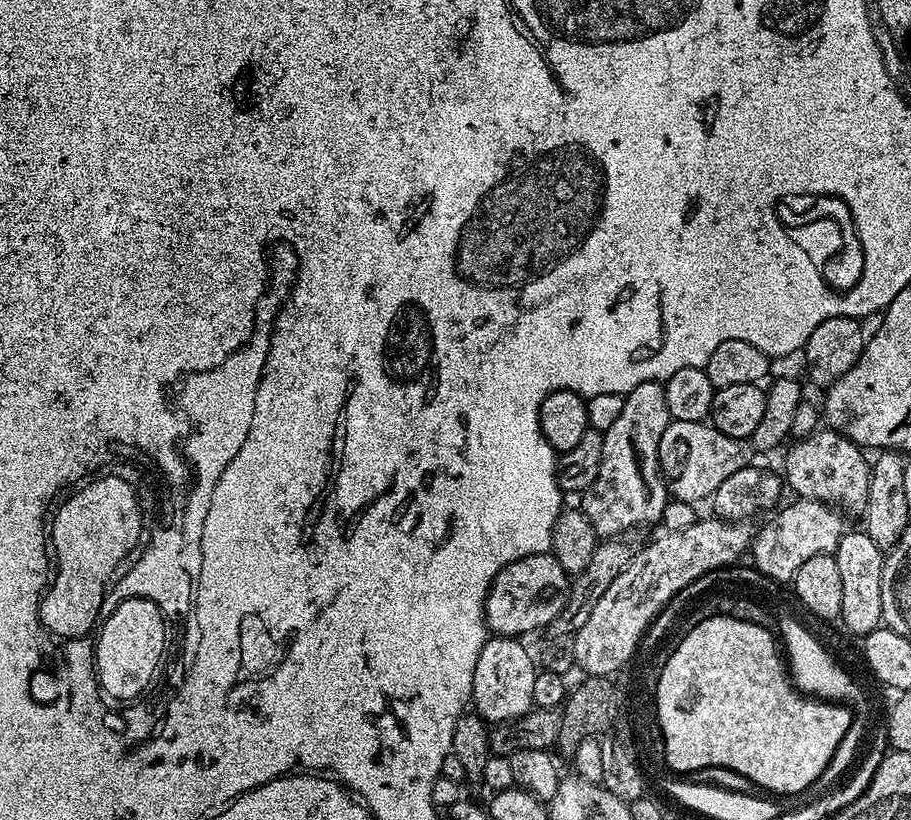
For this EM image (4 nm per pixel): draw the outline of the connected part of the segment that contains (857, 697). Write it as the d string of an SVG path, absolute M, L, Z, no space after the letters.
M794 617L790 622L778 627L777 633L784 647L784 654L793 685L805 695L845 704L852 708L853 715L860 720L860 726L866 730L870 714L866 696L859 684L838 664L837 660L820 644L819 640Z

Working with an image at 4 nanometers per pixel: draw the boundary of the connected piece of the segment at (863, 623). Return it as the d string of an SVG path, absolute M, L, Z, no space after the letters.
M848 530L841 535L834 555L838 562L838 574L842 577L842 610L840 611L839 623L844 624L845 630L853 632L857 638L866 637L873 630L881 627L884 619L882 614L882 566L884 565L885 553L878 546L874 546L874 541L869 538L867 532Z

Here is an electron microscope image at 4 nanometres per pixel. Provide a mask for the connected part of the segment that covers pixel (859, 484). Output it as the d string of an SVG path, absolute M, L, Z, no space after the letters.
M817 430L804 440L797 440L784 456L783 479L802 500L820 500L841 513L863 513L868 504L869 457L859 444L848 440L839 432Z

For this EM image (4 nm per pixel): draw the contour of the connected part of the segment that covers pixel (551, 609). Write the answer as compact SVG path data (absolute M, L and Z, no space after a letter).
M553 555L515 560L498 573L488 591L488 598L484 601L487 627L493 633L513 638L523 637L523 632L532 632L535 628L547 629L566 606L569 587L570 577Z

